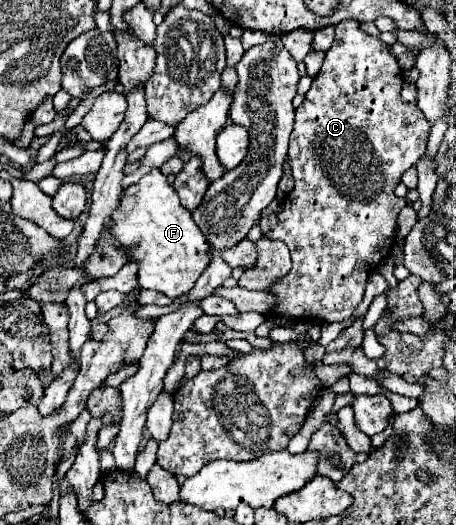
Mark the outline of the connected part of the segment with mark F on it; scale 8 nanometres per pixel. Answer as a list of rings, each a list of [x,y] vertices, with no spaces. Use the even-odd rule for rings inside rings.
[[[152,170],[138,184],[122,192],[120,206],[112,214],[110,224],[110,242],[130,250],[132,262],[138,264],[140,288],[144,290],[156,290],[168,298],[184,296],[194,288],[198,276],[210,262],[210,242],[196,228],[192,214],[180,204],[176,190],[160,170]]]

